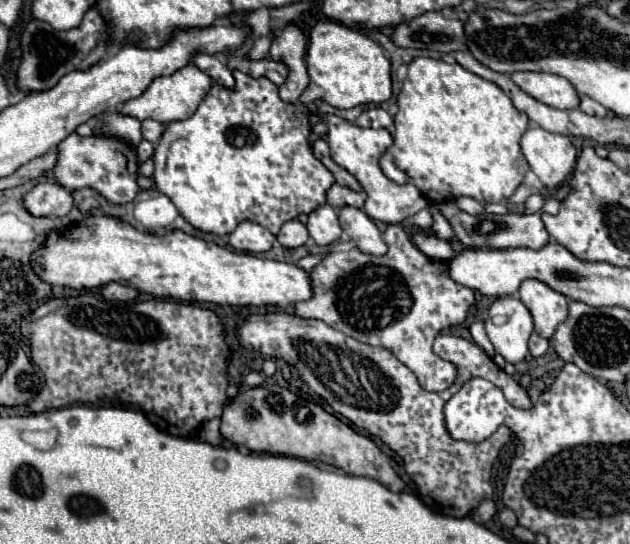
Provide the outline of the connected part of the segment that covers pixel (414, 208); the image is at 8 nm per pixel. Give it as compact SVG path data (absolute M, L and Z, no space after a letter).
M324 115L322 119L328 127L328 145L332 151L332 159L358 179L358 183L362 185L362 189L368 195L364 211L374 221L382 221L388 225L390 223L402 223L404 219L416 215L420 209L428 207L428 201L424 199L424 195L414 185L410 185L410 183L398 185L398 183L390 181L382 173L382 169L378 167L380 155L392 145L392 135L386 129L364 129L364 127L352 125L346 119L336 117L336 115Z

